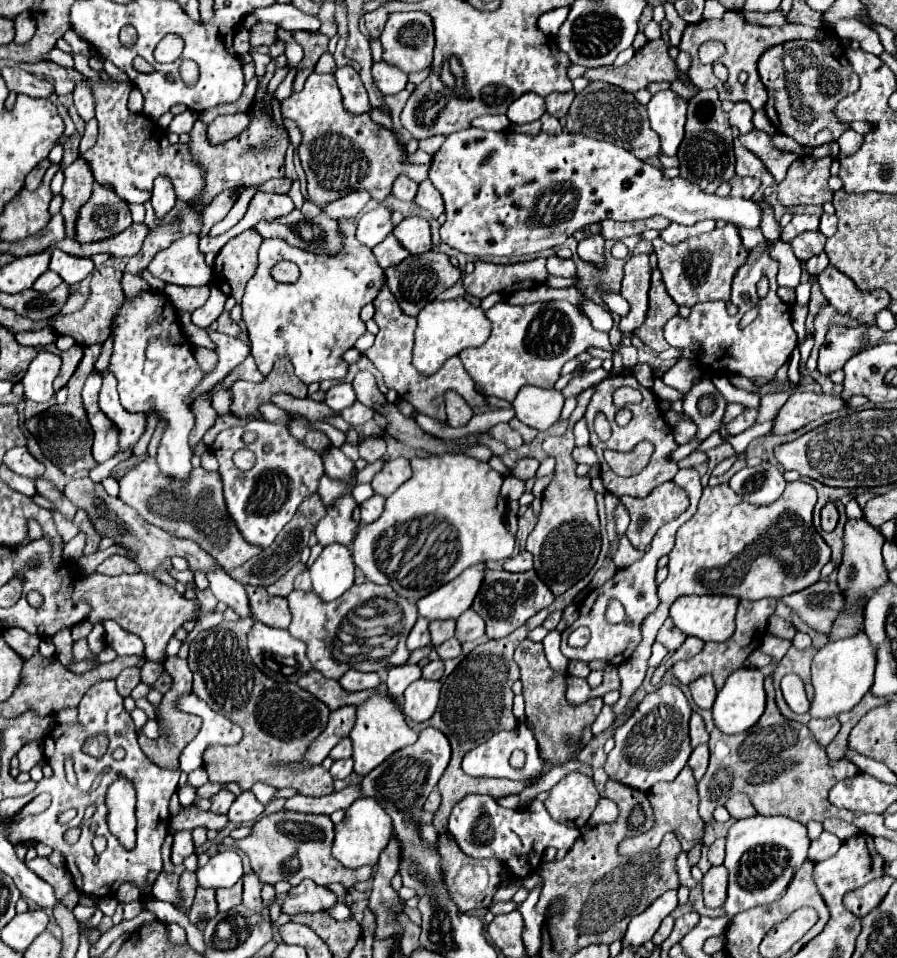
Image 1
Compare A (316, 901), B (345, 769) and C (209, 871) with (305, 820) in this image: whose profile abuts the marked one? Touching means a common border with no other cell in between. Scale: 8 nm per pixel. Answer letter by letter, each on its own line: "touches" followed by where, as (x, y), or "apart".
A: touches (310, 880)
B: apart
C: touches (235, 849)

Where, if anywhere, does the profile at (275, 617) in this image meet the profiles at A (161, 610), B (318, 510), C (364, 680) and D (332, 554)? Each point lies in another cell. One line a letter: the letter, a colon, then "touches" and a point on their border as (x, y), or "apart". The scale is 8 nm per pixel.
A: apart
B: touches (256, 585)
C: apart
D: apart

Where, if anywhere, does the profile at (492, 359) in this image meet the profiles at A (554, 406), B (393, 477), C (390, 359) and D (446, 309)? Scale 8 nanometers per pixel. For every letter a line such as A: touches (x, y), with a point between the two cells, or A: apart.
A: touches (531, 385)
B: apart
C: touches (465, 369)
D: touches (485, 340)

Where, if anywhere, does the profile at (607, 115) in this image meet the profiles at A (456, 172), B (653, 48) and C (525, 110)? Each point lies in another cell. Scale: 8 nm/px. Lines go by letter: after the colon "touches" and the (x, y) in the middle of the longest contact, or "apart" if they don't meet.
A: touches (607, 141)
B: touches (613, 85)
C: apart

